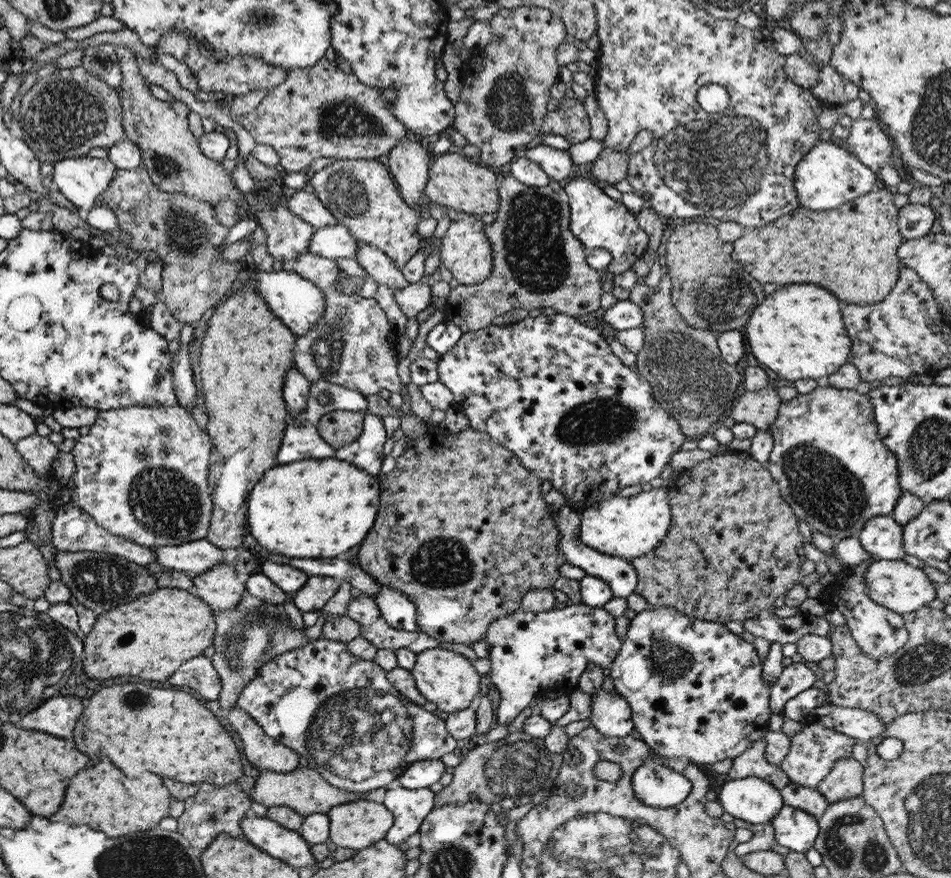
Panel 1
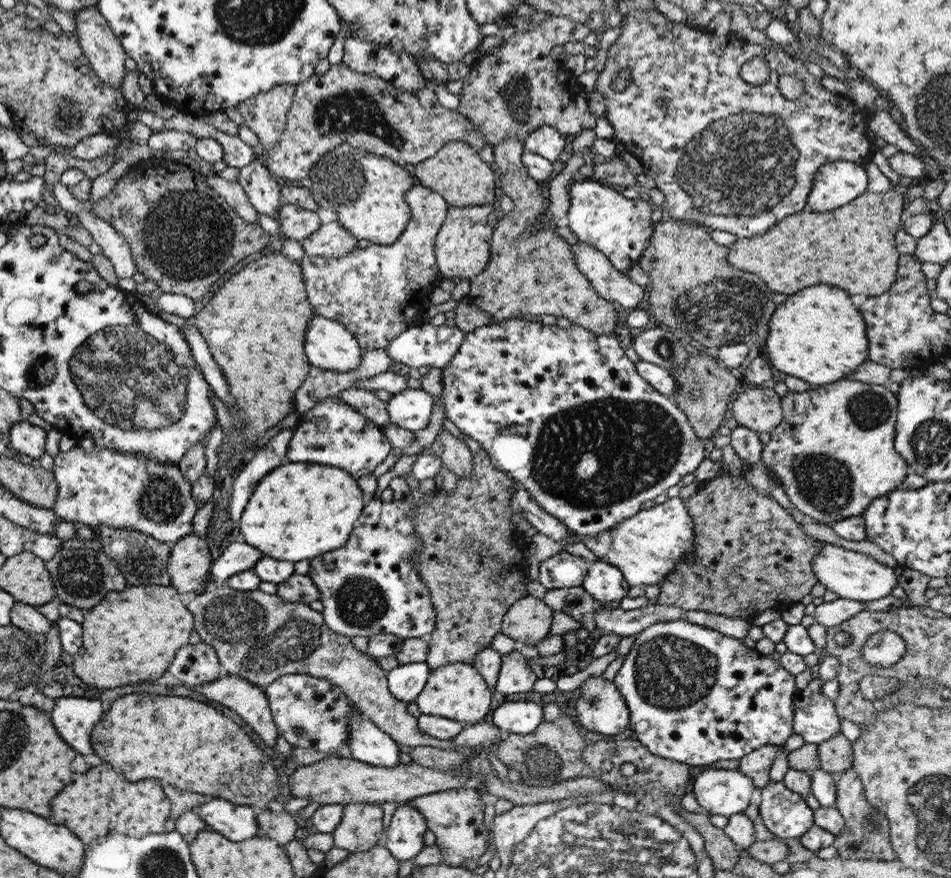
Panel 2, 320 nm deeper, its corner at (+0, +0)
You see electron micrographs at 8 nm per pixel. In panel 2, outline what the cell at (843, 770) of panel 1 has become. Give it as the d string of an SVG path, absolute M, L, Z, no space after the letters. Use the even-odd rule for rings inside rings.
M840 732L816 745L816 751L825 772L839 774L852 768L852 743Z

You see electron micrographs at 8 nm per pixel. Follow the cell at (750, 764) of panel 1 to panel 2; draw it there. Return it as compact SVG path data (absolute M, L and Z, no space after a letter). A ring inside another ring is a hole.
M766 744L742 756L736 770L747 777L755 787L763 788L769 781L769 767L781 748Z

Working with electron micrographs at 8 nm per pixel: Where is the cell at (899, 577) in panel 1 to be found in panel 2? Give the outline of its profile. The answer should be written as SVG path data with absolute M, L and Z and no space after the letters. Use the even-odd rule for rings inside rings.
M823 543L819 547L818 553L813 557L810 565L819 584L823 584L829 592L833 592L838 597L849 600L861 602L877 600L887 596L891 589L897 585L893 568L876 562L864 553L846 550L830 543Z

